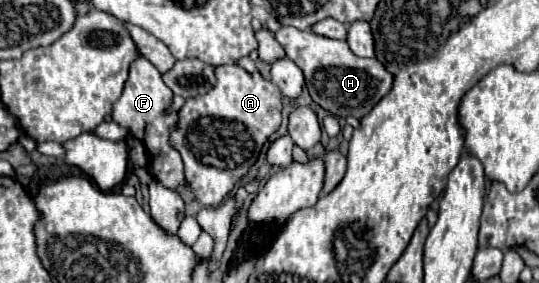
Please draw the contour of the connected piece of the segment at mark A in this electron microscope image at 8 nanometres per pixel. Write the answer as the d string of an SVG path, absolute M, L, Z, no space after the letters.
M236 63L216 67L214 71L216 71L216 87L212 87L212 91L206 91L204 95L186 99L186 103L178 111L176 127L172 127L170 131L170 143L172 147L176 147L176 151L180 151L184 161L186 185L204 207L218 207L238 185L238 181L250 171L250 167L256 163L262 151L262 145L268 141L270 135L278 131L282 113L280 89L272 81L266 81L258 71L248 73Z

